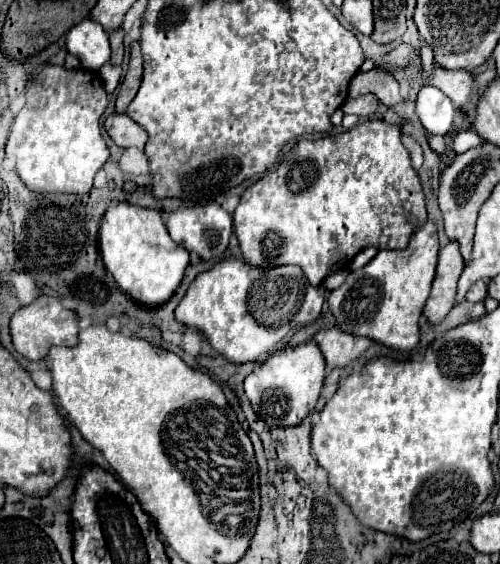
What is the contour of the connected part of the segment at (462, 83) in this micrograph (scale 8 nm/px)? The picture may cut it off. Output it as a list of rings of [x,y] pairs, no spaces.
[[[434,63],[434,69],[430,73],[420,75],[420,81],[424,85],[434,85],[438,87],[442,93],[446,93],[452,103],[462,109],[472,93],[472,77],[468,71],[444,71],[444,67],[440,67],[438,63]]]

